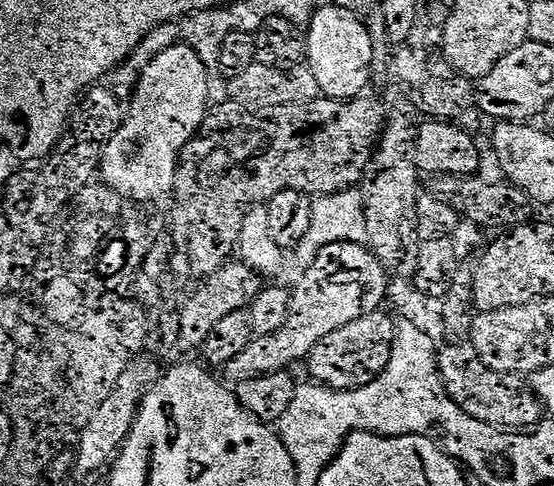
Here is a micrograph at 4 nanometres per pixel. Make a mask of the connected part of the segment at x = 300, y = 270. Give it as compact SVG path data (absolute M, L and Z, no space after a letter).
M353 188L347 192L339 192L319 199L313 205L312 220L309 232L296 243L294 249L281 246L277 248L274 252L276 259L273 260L272 266L270 262L270 268L265 269L262 274L265 281L282 288L295 299L300 298L306 292L309 272L311 268L314 268L318 262L318 256L323 254L326 247L345 240L363 243L364 231L367 229L363 193Z

